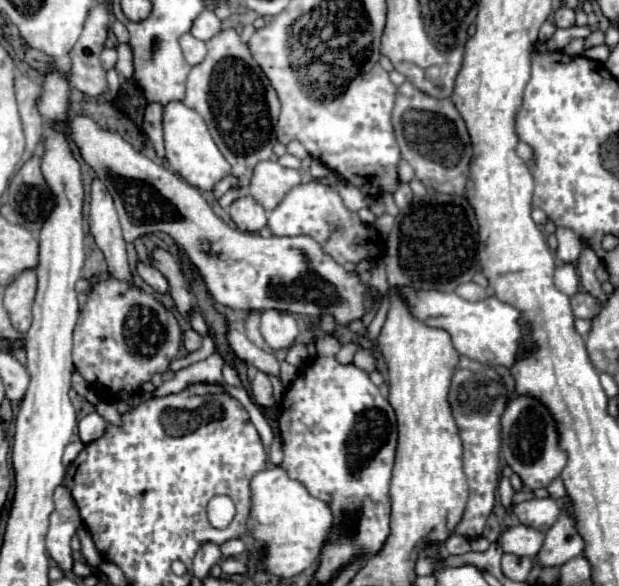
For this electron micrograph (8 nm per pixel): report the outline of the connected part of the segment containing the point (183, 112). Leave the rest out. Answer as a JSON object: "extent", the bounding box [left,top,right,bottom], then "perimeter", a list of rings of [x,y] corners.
{"extent":[164,101,228,191],"perimeter":[[[170,101],[164,107],[164,143],[166,143],[166,159],[170,167],[182,175],[190,185],[196,185],[202,191],[212,191],[214,183],[228,175],[228,163],[218,151],[216,143],[210,137],[210,131],[204,119],[182,101]]]}

